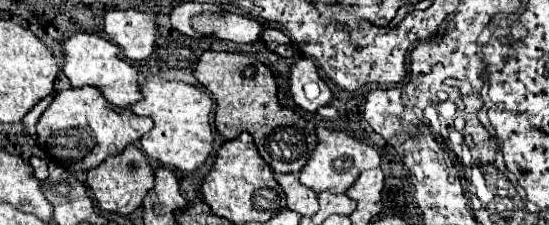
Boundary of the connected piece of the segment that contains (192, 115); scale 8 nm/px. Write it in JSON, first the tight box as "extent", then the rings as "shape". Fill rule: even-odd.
{"extent":[130,77,214,169],"shape":[[[148,77],[142,85],[142,93],[144,101],[130,107],[136,115],[148,115],[154,119],[154,129],[140,139],[142,151],[170,169],[198,169],[206,161],[214,145],[214,135],[210,127],[212,99],[208,97],[208,93],[180,81],[164,81],[158,77]]]}

